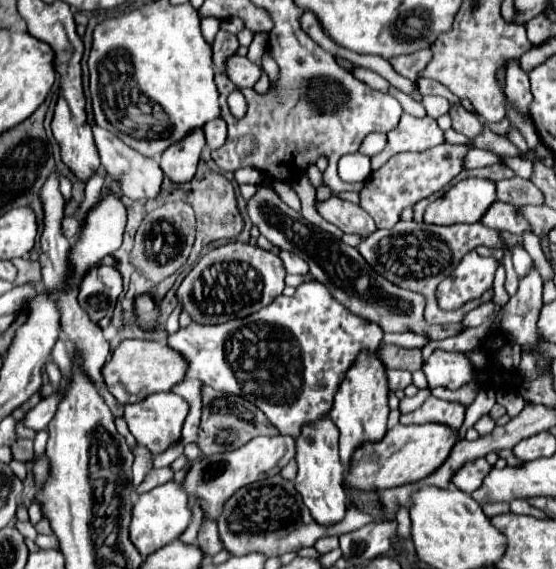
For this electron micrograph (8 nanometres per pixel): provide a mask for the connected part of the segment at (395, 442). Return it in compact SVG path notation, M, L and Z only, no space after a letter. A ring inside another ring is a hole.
M426 424L426 426L394 426L386 432L382 442L366 444L358 450L358 454L352 458L352 470L346 478L350 486L358 486L360 490L384 490L384 488L396 488L404 484L420 482L422 478L430 476L436 468L444 464L450 450L454 448L454 442L458 442L458 432L444 424ZM368 456L374 456L374 460L368 460Z

